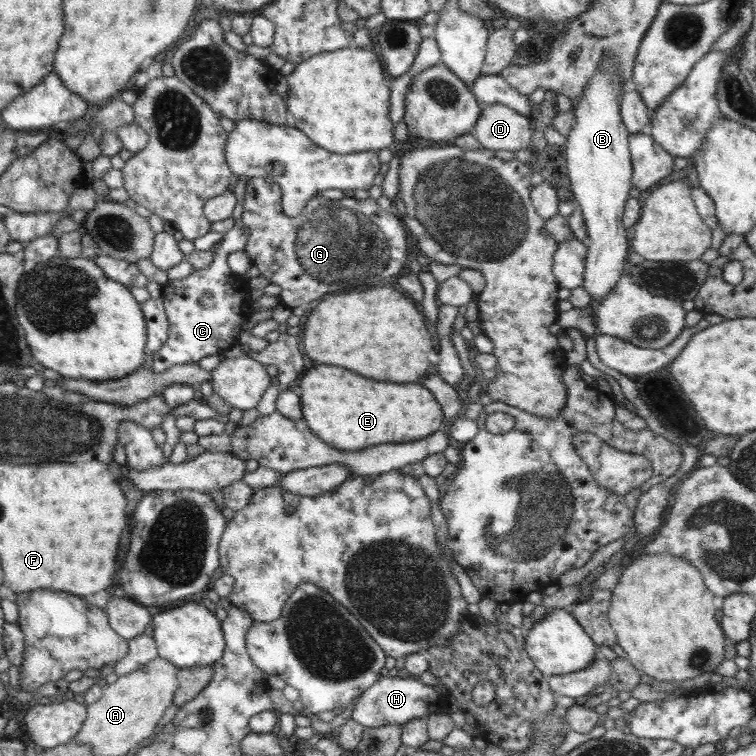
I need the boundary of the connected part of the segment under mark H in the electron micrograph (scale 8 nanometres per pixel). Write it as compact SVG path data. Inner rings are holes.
M391 672L359 695L351 719L368 728L378 728L385 724L400 724L402 727L414 718L427 717L430 714L428 708L437 696L432 686L422 683L417 677L402 678Z

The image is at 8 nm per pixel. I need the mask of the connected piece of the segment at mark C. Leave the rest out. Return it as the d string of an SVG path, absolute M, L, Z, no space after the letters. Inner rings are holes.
M237 223L236 226L227 230L222 240L212 248L214 260L212 260L210 266L194 269L194 272L182 278L182 280L168 280L163 285L160 298L163 300L167 322L169 323L169 331L166 342L160 348L160 351L154 354L151 367L154 372L165 371L176 364L197 364L204 357L221 355L224 351L239 344L239 334L243 331L241 324L244 322L244 319L252 314L251 290L248 280L232 272L229 260L233 252L245 250L248 238L249 235L241 228L241 224ZM205 292L210 293L210 296L204 296Z

